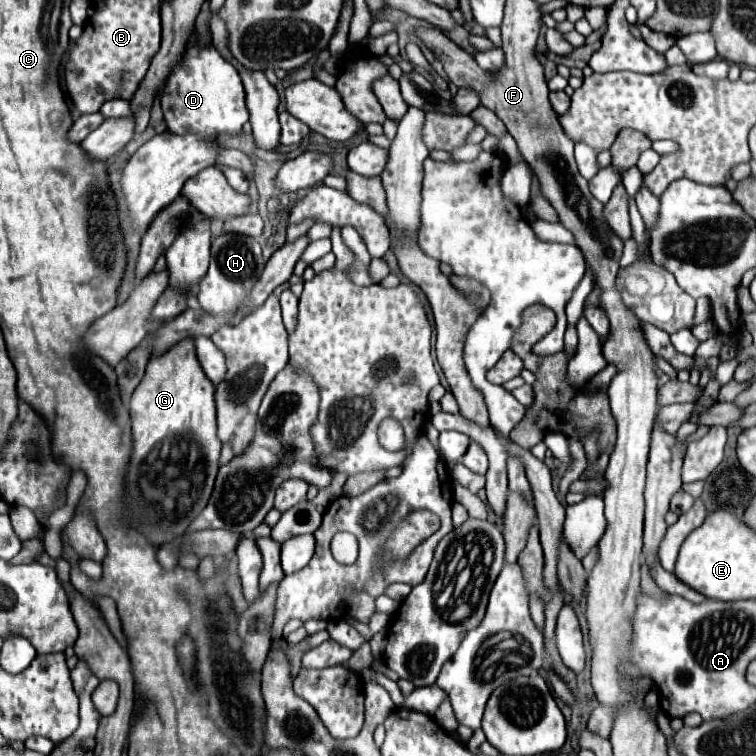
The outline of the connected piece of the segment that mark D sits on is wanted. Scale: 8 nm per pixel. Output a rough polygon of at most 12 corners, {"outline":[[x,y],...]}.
{"outline":[[189,36],[157,94],[173,134],[235,136],[239,72]]}

